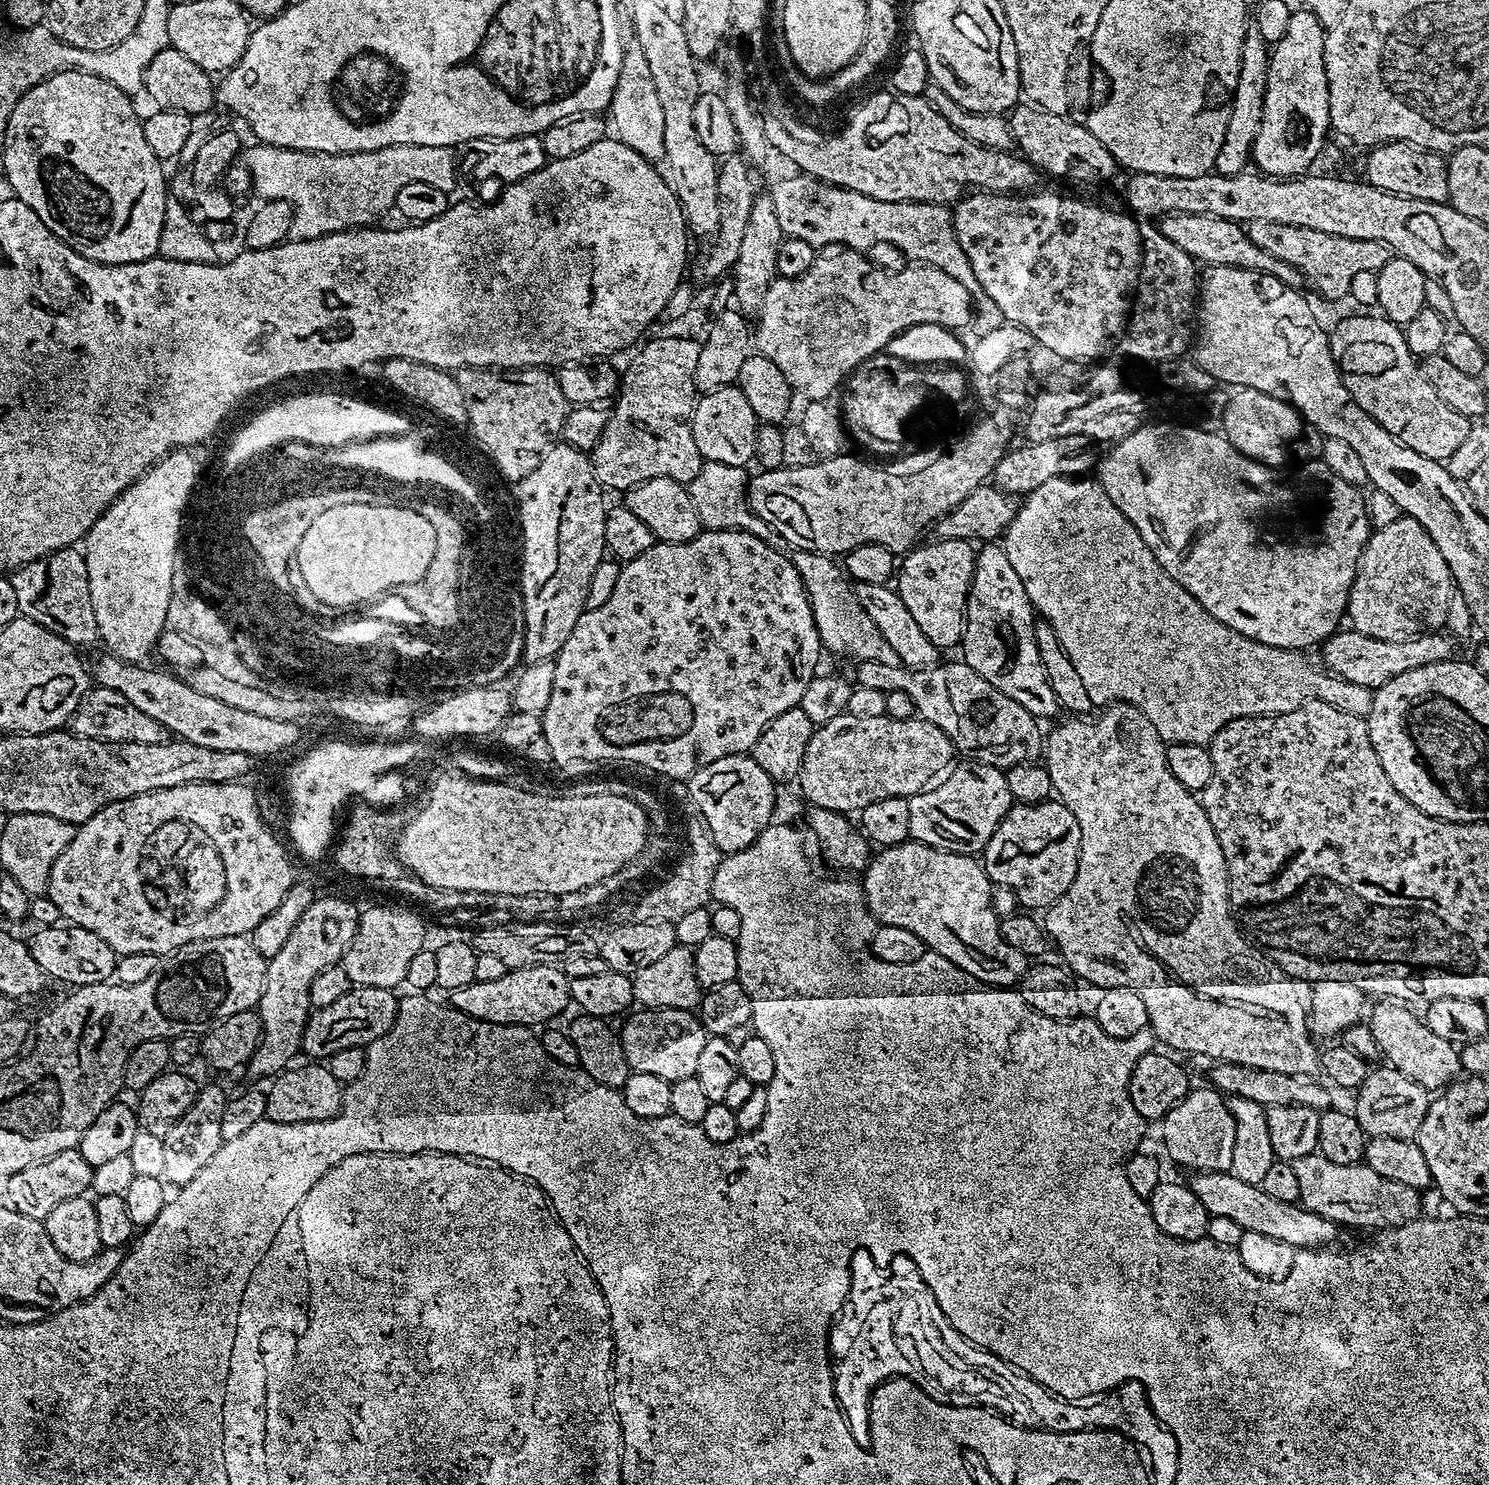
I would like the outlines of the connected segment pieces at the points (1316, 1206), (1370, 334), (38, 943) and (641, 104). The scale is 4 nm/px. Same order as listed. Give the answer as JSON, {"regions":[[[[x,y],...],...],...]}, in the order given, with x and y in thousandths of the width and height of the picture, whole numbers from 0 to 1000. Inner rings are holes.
{"regions":[[[[882,777],[867,783],[872,793],[872,810],[882,818],[895,822],[899,826],[906,824],[908,827],[927,828],[942,826],[943,824],[955,819],[954,801],[929,793],[919,787],[916,782],[899,785],[887,777]]],[[[929,212],[905,213],[896,224],[899,235],[899,247],[905,265],[929,288],[947,303],[961,310],[972,311],[974,306],[985,296],[987,281],[979,279],[960,260],[956,248],[948,239],[941,219],[936,218]]],[[[50,624],[25,624],[21,633],[18,634],[20,642],[26,651],[36,661],[41,660],[45,664],[54,663],[71,663],[78,657],[79,642],[66,629],[60,629],[60,626]]],[[[426,28],[422,29],[419,33],[418,47],[415,50],[415,58],[412,59],[412,66],[410,71],[410,75],[410,84],[412,87],[413,94],[417,94],[418,97],[431,104],[431,106],[439,109],[445,108],[447,84],[445,71],[442,67],[442,61],[439,59],[439,52],[434,36],[431,36],[431,31]]]]}

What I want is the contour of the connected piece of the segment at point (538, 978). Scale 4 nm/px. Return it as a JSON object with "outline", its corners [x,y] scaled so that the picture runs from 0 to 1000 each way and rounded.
{"outline":[[[374,650],[355,651],[353,653],[345,653],[337,656],[332,661],[321,661],[319,660],[316,664],[310,664],[302,669],[303,678],[307,679],[310,683],[316,686],[321,686],[324,688],[332,688],[332,690],[350,690],[351,692],[357,692],[367,690],[373,684],[378,683],[383,679],[384,670],[381,663],[382,658],[379,657],[378,651]]]}

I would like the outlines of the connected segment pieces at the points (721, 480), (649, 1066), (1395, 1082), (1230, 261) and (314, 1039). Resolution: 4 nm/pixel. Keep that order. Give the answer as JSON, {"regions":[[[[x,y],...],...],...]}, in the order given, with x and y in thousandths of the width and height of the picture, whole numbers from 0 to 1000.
{"regions":[[[[475,310],[470,314],[470,318],[462,327],[465,337],[469,345],[471,354],[476,358],[490,356],[506,360],[510,364],[524,371],[529,370],[527,363],[519,358],[516,353],[512,352],[506,347],[502,339],[502,326],[503,325],[502,317],[500,315],[486,314],[484,312]]],[[[433,679],[427,681],[421,685],[422,687],[419,693],[416,692],[415,695],[424,721],[441,724],[449,729],[467,725],[471,704],[474,704],[476,699],[475,694],[470,690],[469,684],[461,679]]],[[[929,718],[922,719],[918,726],[915,728],[911,738],[909,751],[917,766],[939,766],[948,768],[954,763],[955,753],[958,753],[958,747],[960,743],[960,733],[952,731],[950,726],[944,726],[938,719]]],[[[790,143],[788,145],[778,146],[778,153],[781,159],[786,160],[786,163],[788,163],[788,166],[797,168],[797,171],[799,171],[801,174],[807,178],[823,178],[843,183],[852,183],[864,193],[871,195],[876,193],[876,185],[864,176],[859,175],[856,171],[848,168],[848,166],[845,166],[839,161],[837,153],[835,150],[810,144],[791,144]]],[[[236,665],[230,669],[224,677],[216,677],[208,684],[204,694],[203,710],[208,711],[210,714],[218,715],[228,707],[242,705],[251,702],[257,696],[259,696],[265,691],[266,684],[269,679],[269,673],[263,665]]]]}

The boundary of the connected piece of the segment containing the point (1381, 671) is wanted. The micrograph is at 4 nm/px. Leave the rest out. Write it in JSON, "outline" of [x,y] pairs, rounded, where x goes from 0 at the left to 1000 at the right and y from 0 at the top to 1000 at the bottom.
{"outline":[[[910,424],[903,425],[897,425],[886,437],[887,442],[889,444],[889,449],[899,457],[922,465],[931,462],[931,459],[934,459],[934,457],[939,457],[939,454],[944,454],[944,451],[952,451],[952,448],[974,444],[976,442],[975,428],[967,424],[956,426],[955,428],[948,428],[946,431],[936,432],[920,430]]]}

